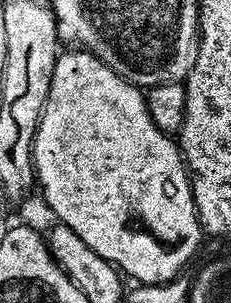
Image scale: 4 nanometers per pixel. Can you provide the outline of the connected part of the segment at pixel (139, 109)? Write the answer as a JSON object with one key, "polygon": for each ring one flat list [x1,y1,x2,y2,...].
{"polygon":[[65,50,58,55,53,73,51,74,51,86,47,94,47,102,41,111,37,133,33,139,33,170,35,173,35,184,41,188,41,196,45,199,45,204,57,215,56,219,62,224,66,224,99,258,113,265,126,277,134,276,138,285,142,284,168,284,169,281,178,279,185,268,185,263,197,252,197,247,201,244,203,229,201,220,197,217,197,207,193,201,193,186,189,169,185,166,185,158,181,154,178,141,170,133,159,130,149,113,149,107,145,101,146,93,137,85,125,80,115,70,111,70,102,60,92,56,90,52,84,50]]}

